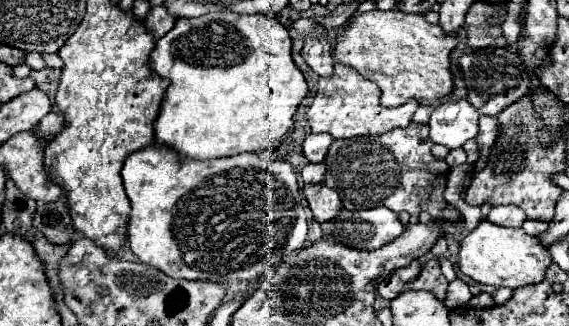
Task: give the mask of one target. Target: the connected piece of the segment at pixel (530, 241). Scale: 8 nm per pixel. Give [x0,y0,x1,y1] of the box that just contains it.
[458,220,552,290]

